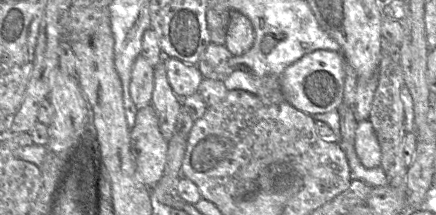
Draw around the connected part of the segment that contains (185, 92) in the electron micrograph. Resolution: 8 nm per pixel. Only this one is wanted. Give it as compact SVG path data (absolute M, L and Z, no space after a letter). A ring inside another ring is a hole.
M164 57L162 61L170 87L179 100L198 92L203 76L196 65L185 64L170 57Z

